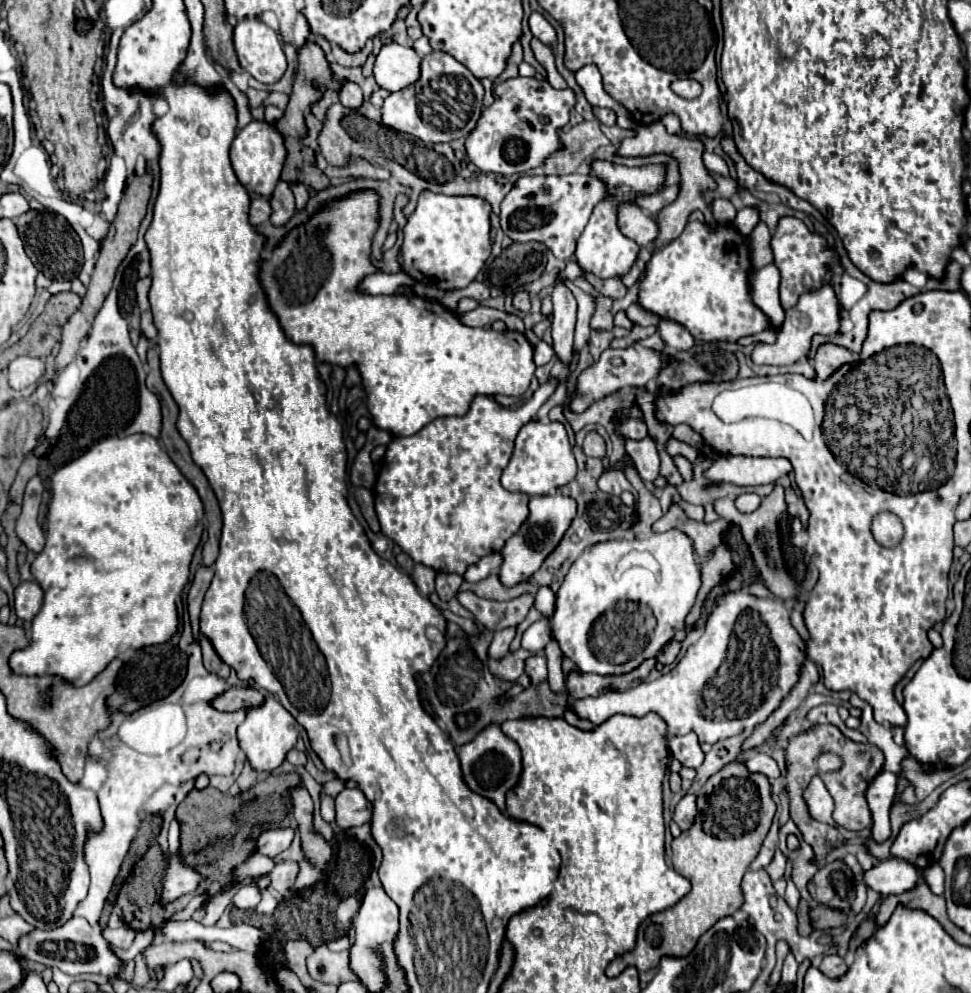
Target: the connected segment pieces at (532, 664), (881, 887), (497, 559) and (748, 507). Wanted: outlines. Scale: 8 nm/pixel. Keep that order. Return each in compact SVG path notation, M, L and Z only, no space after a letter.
M529 656L525 660L525 672L529 674L531 678L531 684L533 686L539 686L541 682L547 680L547 660L543 656Z
M883 860L877 862L863 874L863 880L875 892L889 896L911 890L919 882L919 874L913 864L905 864L905 860Z
M493 552L489 556L483 556L477 564L473 564L467 572L465 572L465 580L467 582L479 582L485 580L491 572L495 572L501 566L501 554Z
M743 492L735 498L735 506L739 512L753 512L759 506L761 498L755 492Z

